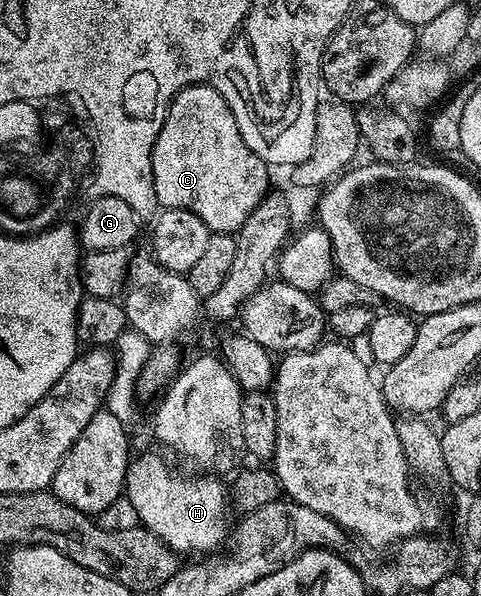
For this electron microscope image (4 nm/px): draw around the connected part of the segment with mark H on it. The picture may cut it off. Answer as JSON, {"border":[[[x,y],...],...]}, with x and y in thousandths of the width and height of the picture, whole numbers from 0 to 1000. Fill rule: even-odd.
{"border":[[[297,762],[287,768],[287,765],[274,767],[270,770],[268,780],[264,784],[264,812],[260,817],[260,836],[272,841],[272,849],[281,854],[281,862],[287,874],[293,878],[299,889],[306,889],[314,896],[322,896],[335,904],[347,918],[366,926],[383,926],[380,923],[439,923],[430,926],[447,926],[457,921],[455,909],[470,911],[476,903],[476,876],[472,883],[472,849],[476,856],[476,822],[470,814],[462,815],[453,809],[453,800],[447,799],[414,799],[422,802],[395,802],[389,795],[370,795],[343,770],[331,762]]]}

